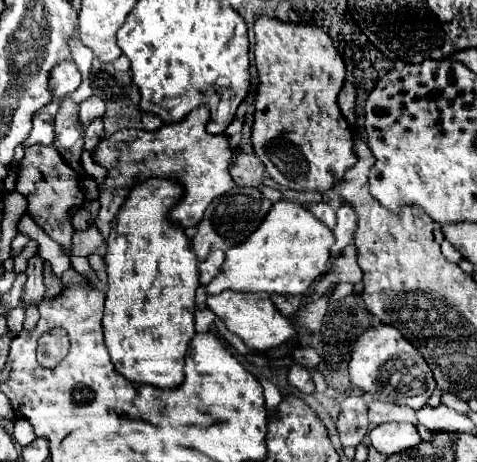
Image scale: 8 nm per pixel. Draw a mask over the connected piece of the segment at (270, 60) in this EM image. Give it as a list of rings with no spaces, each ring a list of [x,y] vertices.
[[[258,18],[254,32],[260,78],[252,126],[254,152],[276,184],[298,192],[326,192],[358,160],[352,130],[336,102],[346,76],[342,54],[316,26]]]

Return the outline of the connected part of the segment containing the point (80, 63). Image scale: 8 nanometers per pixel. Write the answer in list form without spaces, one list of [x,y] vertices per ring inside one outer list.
[[[74,38],[72,50],[74,50],[74,52],[72,52],[72,54],[74,54],[74,62],[76,62],[78,70],[82,72],[82,78],[88,78],[88,70],[90,70],[90,62],[92,62],[94,54],[92,54],[78,38]]]

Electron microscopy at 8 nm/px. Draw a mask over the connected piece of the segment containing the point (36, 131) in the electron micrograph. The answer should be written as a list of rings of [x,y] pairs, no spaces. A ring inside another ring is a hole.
[[[52,100],[50,104],[46,104],[42,110],[38,110],[38,114],[34,114],[34,126],[30,136],[26,138],[26,142],[22,146],[32,146],[32,144],[52,144],[54,140],[54,116],[58,112],[58,102]]]

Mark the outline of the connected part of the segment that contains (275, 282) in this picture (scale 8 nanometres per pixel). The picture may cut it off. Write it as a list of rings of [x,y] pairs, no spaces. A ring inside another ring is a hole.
[[[280,200],[270,208],[262,226],[248,240],[226,252],[220,280],[222,290],[236,292],[268,292],[268,294],[304,294],[316,278],[328,272],[332,230],[316,220],[310,210],[300,204]]]

